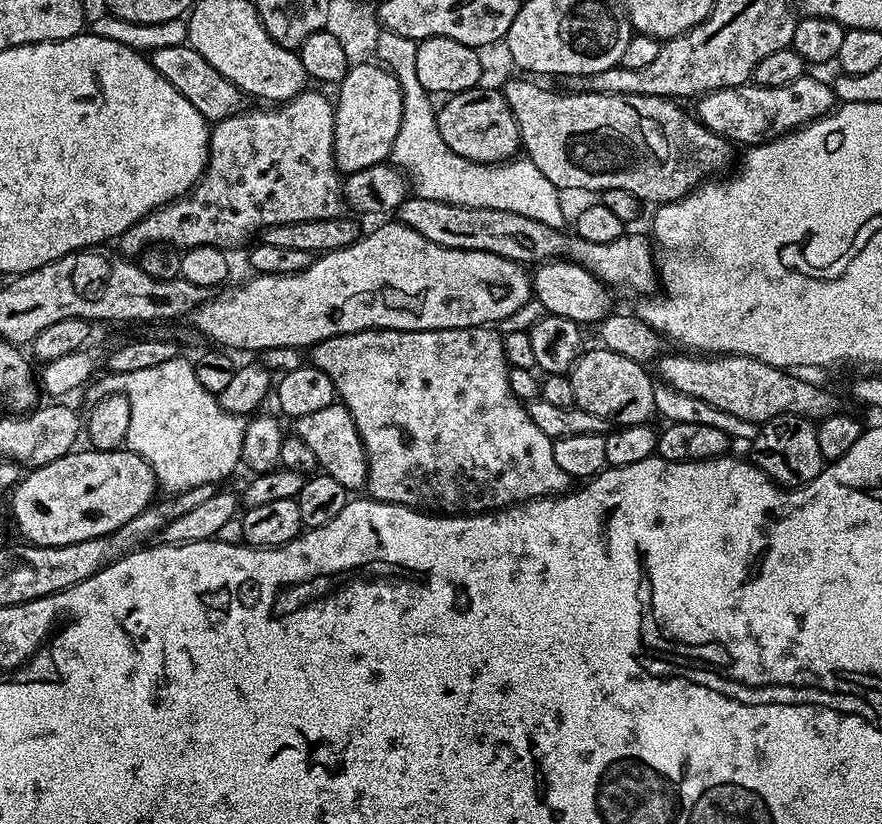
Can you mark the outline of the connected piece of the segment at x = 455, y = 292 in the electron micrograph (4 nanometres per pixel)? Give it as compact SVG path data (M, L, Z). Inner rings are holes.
M399 222L384 224L381 228L376 228L372 233L361 235L360 239L354 241L350 246L342 250L334 250L317 255L313 259L311 266L301 272L294 274L259 274L253 275L253 280L248 280L245 284L240 284L237 288L232 288L229 292L221 291L221 296L213 295L204 301L199 308L191 313L190 320L196 323L196 328L204 336L209 336L213 340L213 345L224 350L234 348L245 348L247 352L259 354L262 349L270 346L290 346L301 350L311 349L312 345L322 342L326 338L334 338L340 334L354 334L367 328L389 328L390 330L402 330L403 332L425 332L426 330L442 330L443 328L478 328L481 326L496 326L501 320L505 320L514 310L521 308L527 300L533 299L532 281L525 265L515 261L502 258L498 254L486 254L482 250L454 250L453 248L443 248L418 234L418 230L410 230L410 226Z

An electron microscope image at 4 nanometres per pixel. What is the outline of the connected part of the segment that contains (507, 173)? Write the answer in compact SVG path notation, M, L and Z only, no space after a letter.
M381 31L374 54L377 61L398 78L399 88L402 90L402 126L398 126L398 138L394 138L390 160L407 176L415 195L458 206L482 206L490 210L510 210L510 214L522 214L526 218L532 218L534 222L544 222L551 228L560 228L563 225L564 208L560 205L561 189L556 188L550 182L550 178L546 178L546 174L542 174L542 170L534 166L534 162L526 158L513 158L502 164L479 164L455 154L454 150L446 145L442 134L438 131L437 109L435 103L432 104L433 97L418 79L415 41L402 38L401 35L393 32Z

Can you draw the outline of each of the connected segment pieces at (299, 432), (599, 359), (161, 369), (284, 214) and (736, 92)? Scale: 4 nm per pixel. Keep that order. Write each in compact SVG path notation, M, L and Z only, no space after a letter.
M333 402L326 406L326 410L318 410L314 414L302 414L295 417L294 434L306 442L306 446L314 453L314 458L318 458L320 463L319 471L326 476L332 476L341 486L346 486L350 490L356 488L363 489L368 483L368 459L366 450L362 446L362 438L358 434L358 426L354 426L354 418L350 418L350 410L346 410L344 405L339 402Z
M599 346L593 348L593 352L585 351L581 355L570 373L576 407L590 410L590 414L598 414L616 426L649 423L653 419L651 416L657 415L654 398L657 385L649 369L630 358L622 358L622 354L614 354Z
M177 358L170 362L162 362L162 366L150 366L146 370L130 370L130 374L118 374L113 372L111 374L104 374L100 381L97 379L91 385L93 397L99 398L108 395L109 392L122 392L130 404L130 430L128 431L128 439L126 441L126 448L129 452L137 452L141 458L150 465L153 474L156 475L157 481L161 485L164 484L168 490L183 490L192 488L195 484L210 484L213 486L219 485L219 480L224 480L237 467L241 467L242 461L240 455L242 454L242 438L244 437L244 425L246 423L245 417L235 416L226 410L222 410L219 399L210 390L206 390L206 386L202 386L198 382L198 378L194 378L194 370L192 369L193 361L191 359Z
M312 91L299 92L292 100L269 107L272 108L269 112L241 110L235 116L215 121L208 133L208 164L200 181L185 196L155 208L150 215L127 228L118 237L119 251L125 257L136 258L153 244L171 244L181 250L194 246L233 250L239 244L247 245L270 226L303 220L330 220L341 215L342 173L334 158L336 110L331 99L328 101L322 93Z
M806 74L798 78L798 82L790 82L790 86L771 88L749 82L707 92L695 101L694 115L710 131L723 136L733 145L764 146L768 141L782 138L788 132L815 124L818 118L829 115L836 103L831 83L823 84L822 81L815 80L812 74Z

